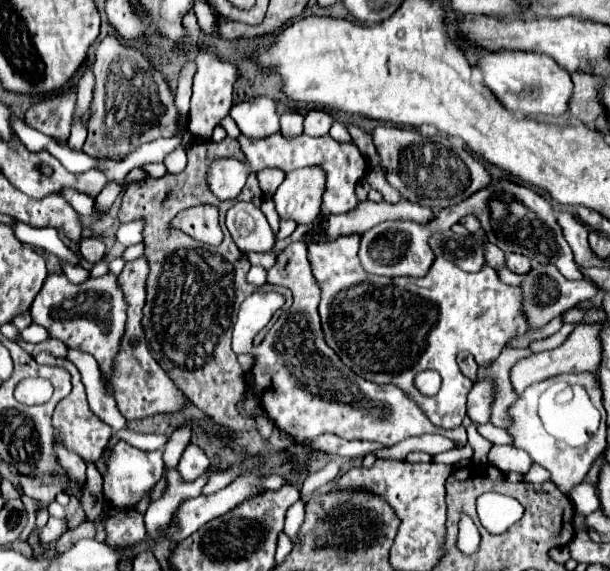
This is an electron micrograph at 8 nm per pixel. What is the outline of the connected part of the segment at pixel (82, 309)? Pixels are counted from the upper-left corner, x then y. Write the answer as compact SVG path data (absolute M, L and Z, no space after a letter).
M106 273L98 279L88 279L80 285L70 283L64 275L48 275L34 303L30 305L30 315L38 325L44 325L50 337L64 341L72 349L90 353L106 379L110 383L112 357L120 349L120 337L126 325L126 305L120 287L116 285L116 275Z

